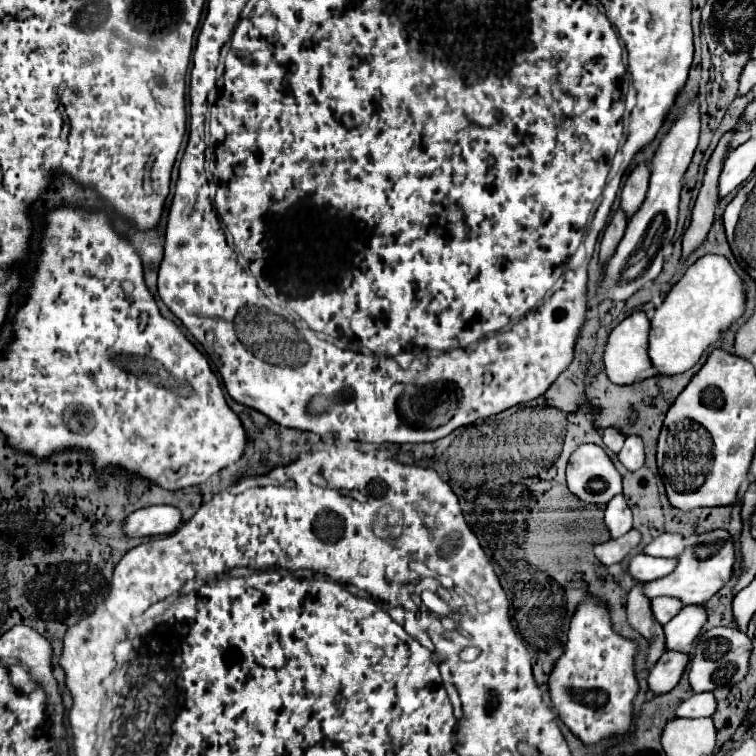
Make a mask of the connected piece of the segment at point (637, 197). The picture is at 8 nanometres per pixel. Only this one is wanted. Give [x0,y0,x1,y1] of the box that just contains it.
[620,164,650,218]

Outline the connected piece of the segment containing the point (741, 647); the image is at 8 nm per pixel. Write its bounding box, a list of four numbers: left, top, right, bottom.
[688,628,752,692]

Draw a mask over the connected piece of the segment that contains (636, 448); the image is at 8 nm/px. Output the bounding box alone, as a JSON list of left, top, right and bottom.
[618,436,646,470]

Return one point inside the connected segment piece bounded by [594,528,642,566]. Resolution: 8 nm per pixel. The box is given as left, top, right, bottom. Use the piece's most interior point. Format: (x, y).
(613, 551)

